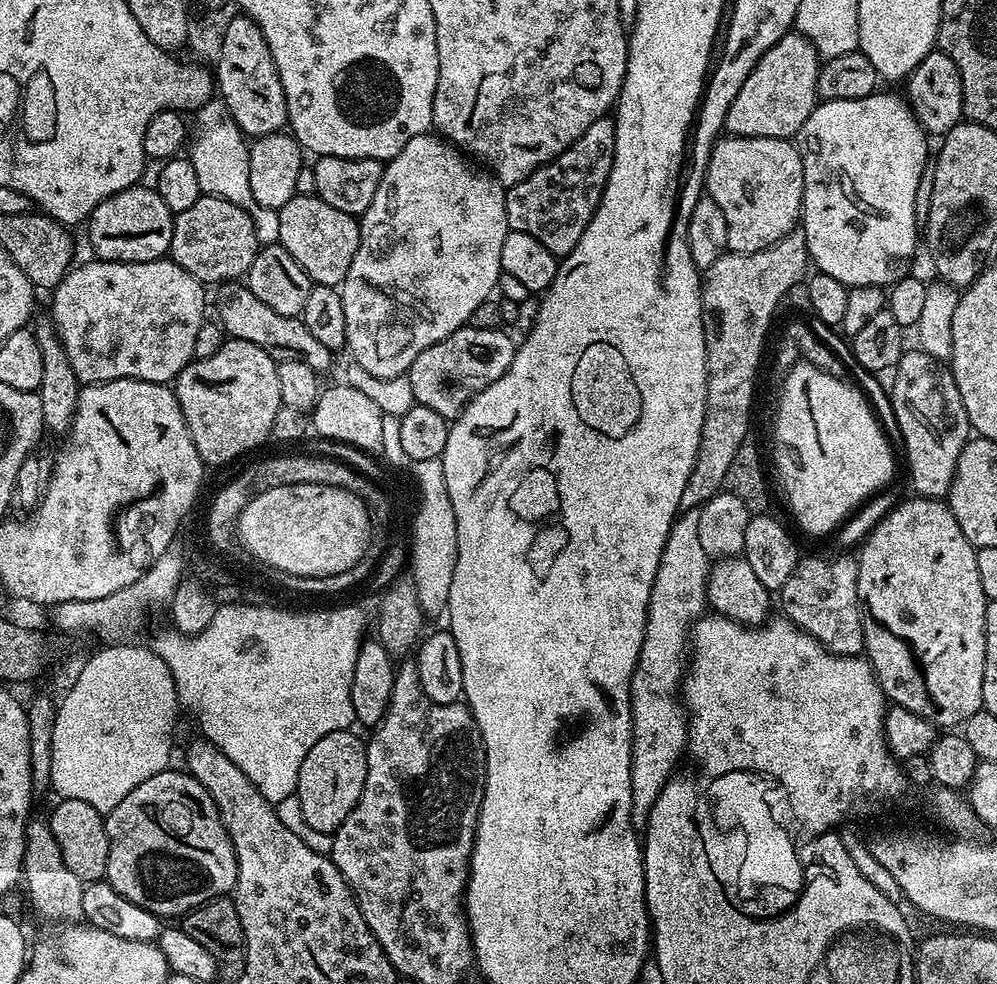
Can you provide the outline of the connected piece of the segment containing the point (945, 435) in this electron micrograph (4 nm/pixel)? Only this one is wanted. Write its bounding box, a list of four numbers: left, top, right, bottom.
[892,350,970,498]

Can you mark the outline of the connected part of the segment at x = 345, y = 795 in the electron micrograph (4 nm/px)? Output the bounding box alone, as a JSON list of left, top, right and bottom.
[296,730,368,834]

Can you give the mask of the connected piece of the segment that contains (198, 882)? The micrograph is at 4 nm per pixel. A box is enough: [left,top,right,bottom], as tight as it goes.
[104,770,238,918]

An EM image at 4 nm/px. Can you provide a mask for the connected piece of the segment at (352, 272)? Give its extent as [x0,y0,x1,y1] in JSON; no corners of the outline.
[338,134,510,379]

